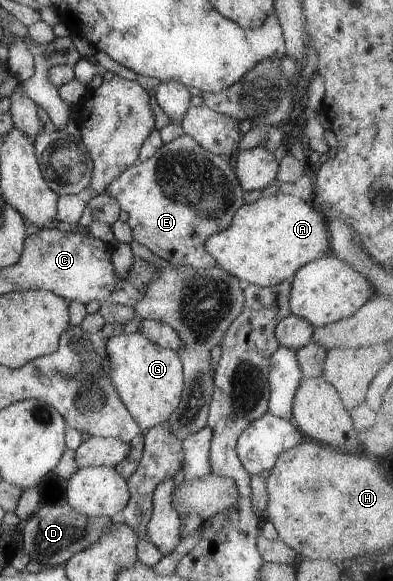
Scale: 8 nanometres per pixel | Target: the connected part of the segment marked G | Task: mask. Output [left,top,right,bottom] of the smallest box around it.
[106,332,184,431]

